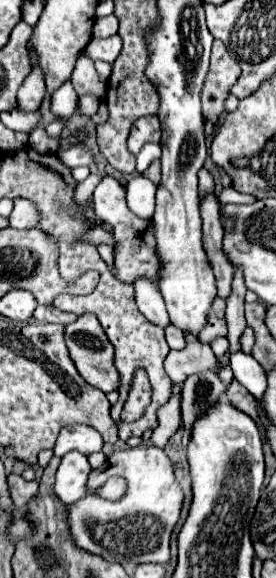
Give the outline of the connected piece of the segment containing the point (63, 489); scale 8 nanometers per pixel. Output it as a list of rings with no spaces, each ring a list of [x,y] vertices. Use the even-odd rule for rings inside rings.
[[[70,451],[61,458],[60,465],[56,471],[54,493],[64,503],[70,505],[86,495],[86,479],[90,473],[88,459],[78,453]]]

